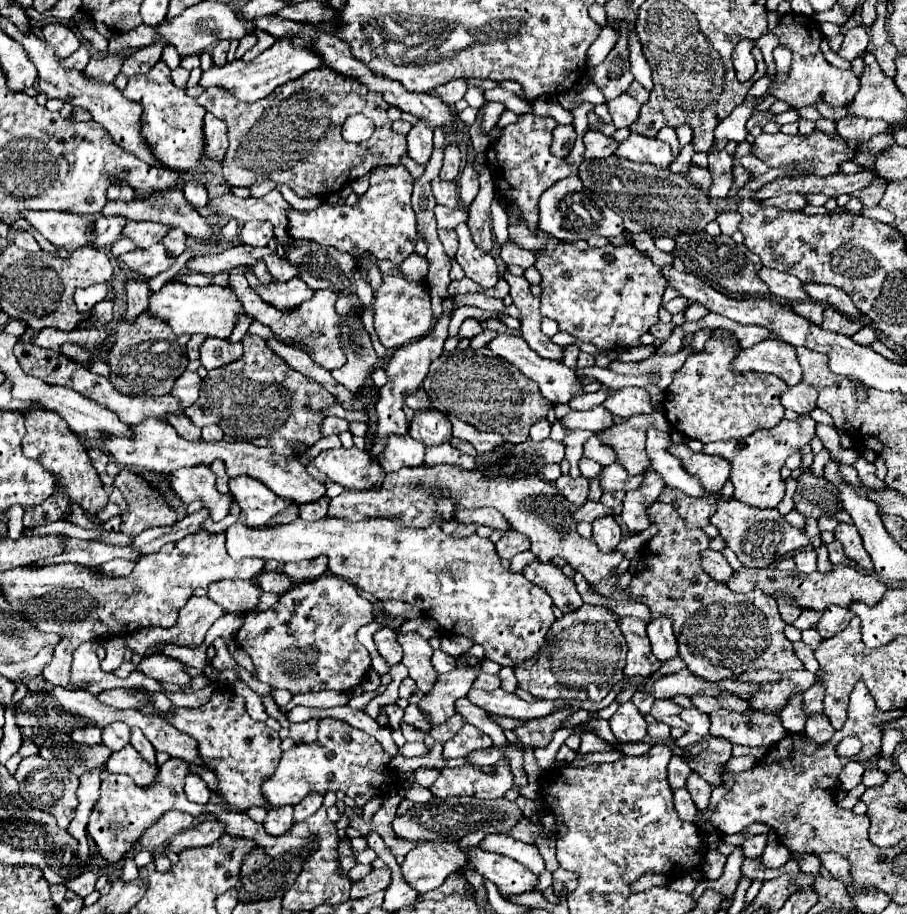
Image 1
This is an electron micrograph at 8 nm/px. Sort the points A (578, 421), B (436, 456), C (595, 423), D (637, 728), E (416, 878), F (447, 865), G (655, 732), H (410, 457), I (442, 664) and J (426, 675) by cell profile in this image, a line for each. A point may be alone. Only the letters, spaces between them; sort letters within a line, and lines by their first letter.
A C
B
D
E F
G
H
I
J

